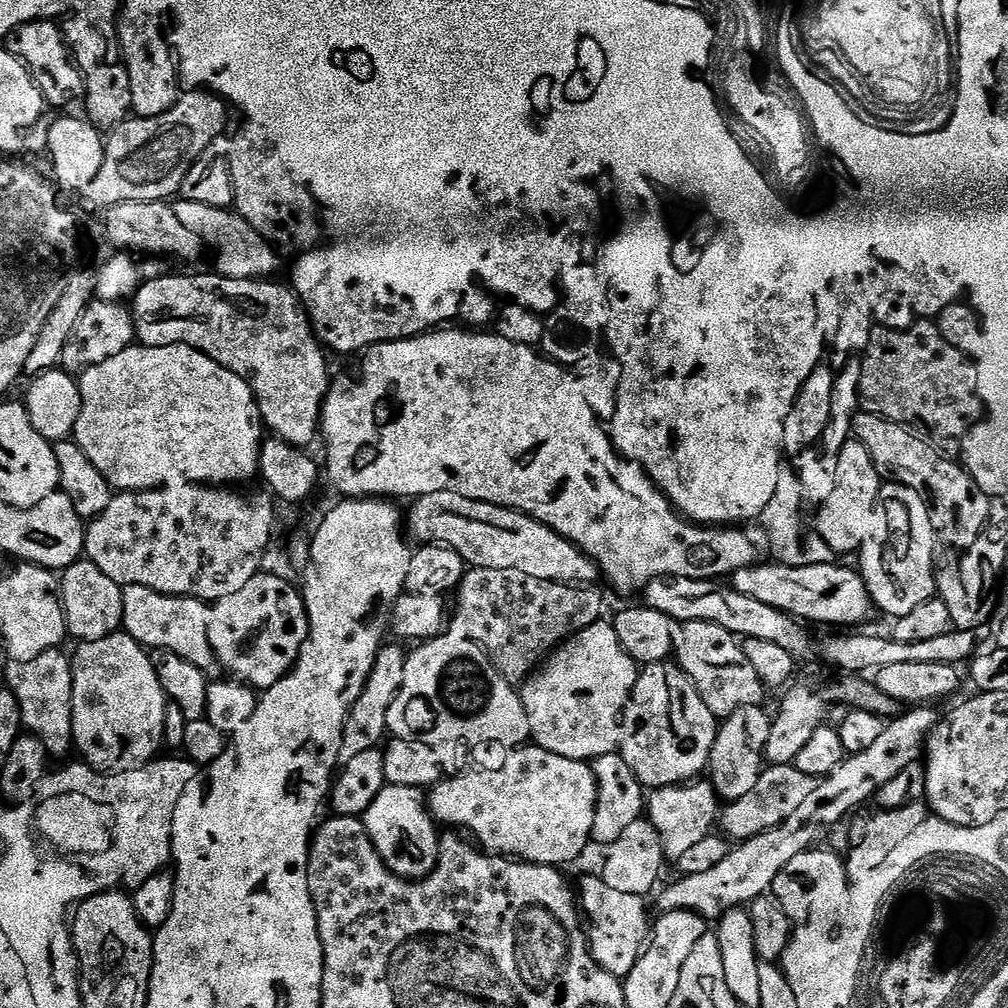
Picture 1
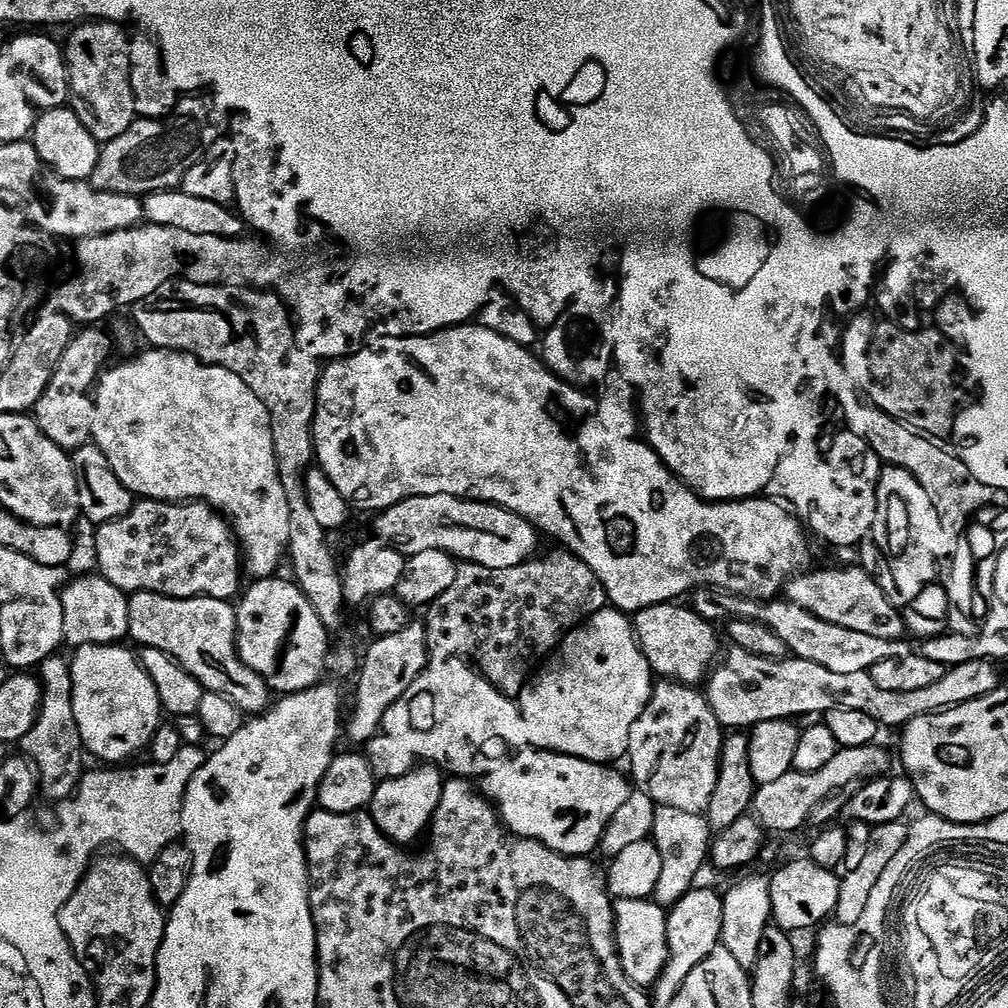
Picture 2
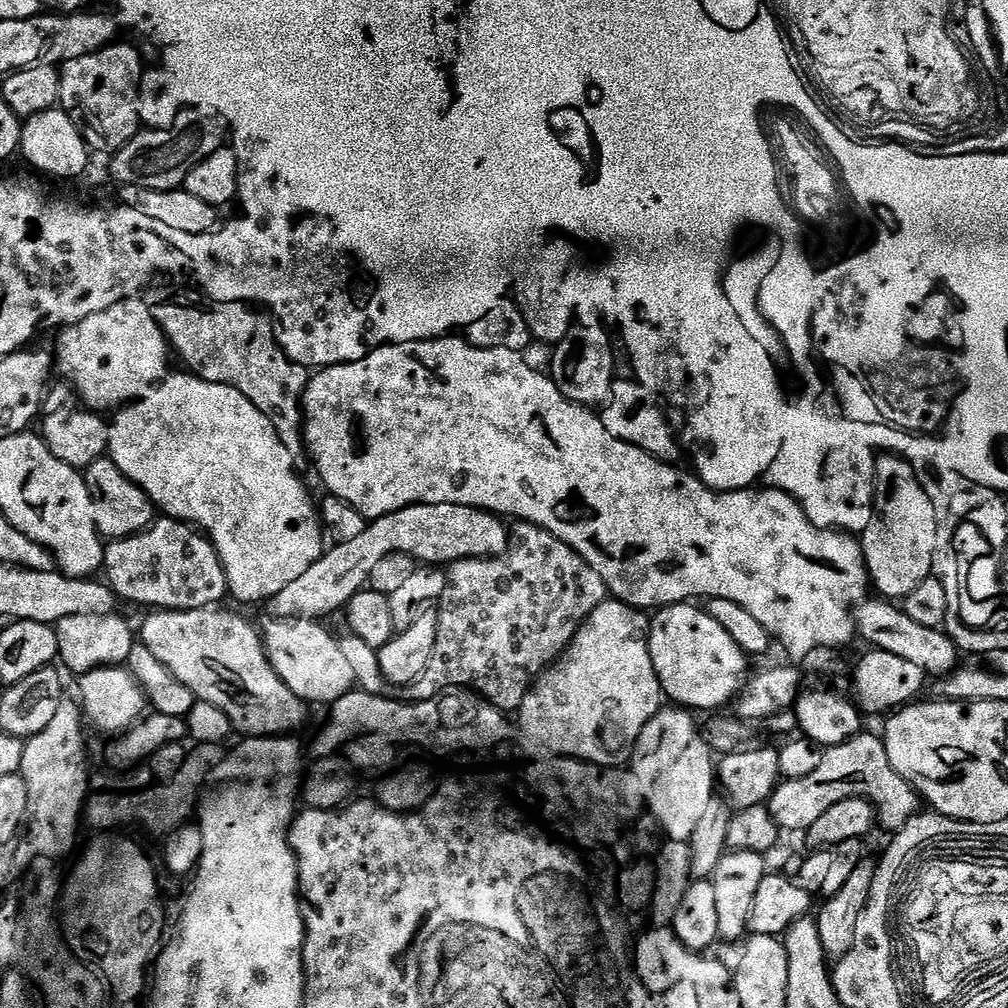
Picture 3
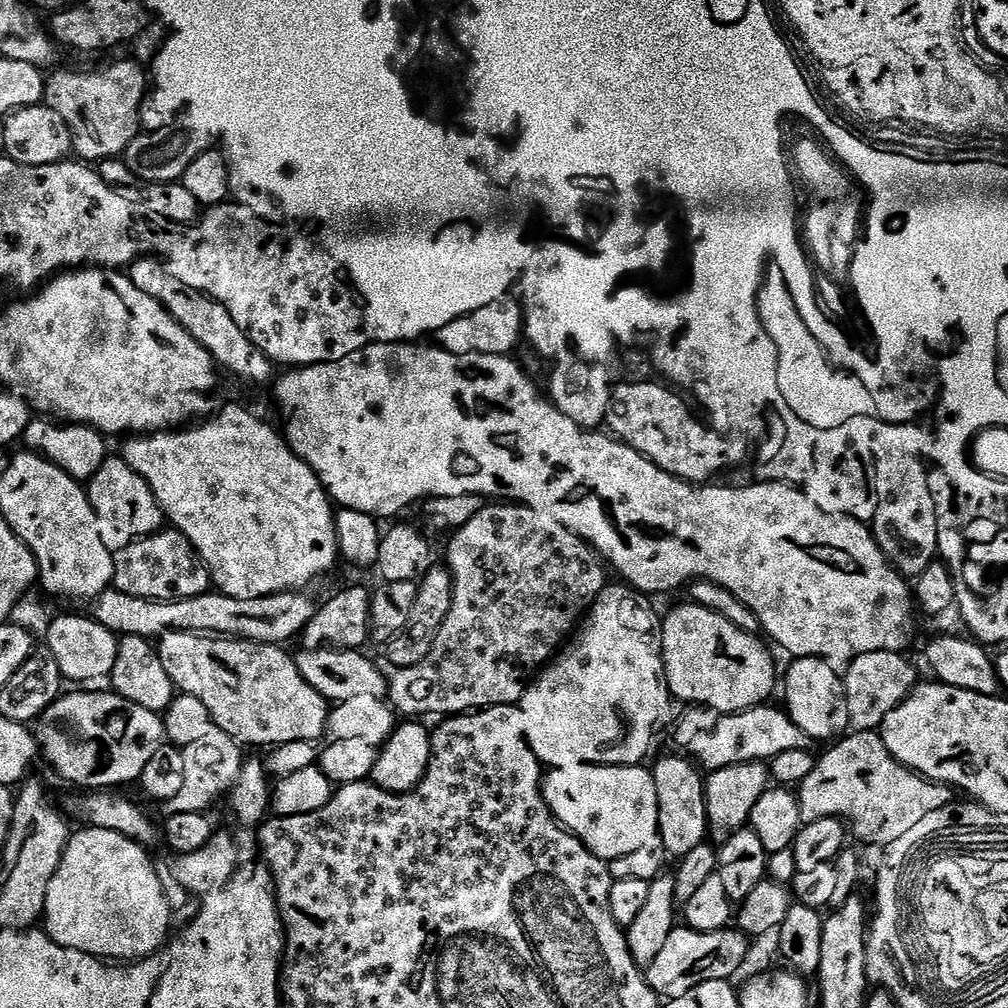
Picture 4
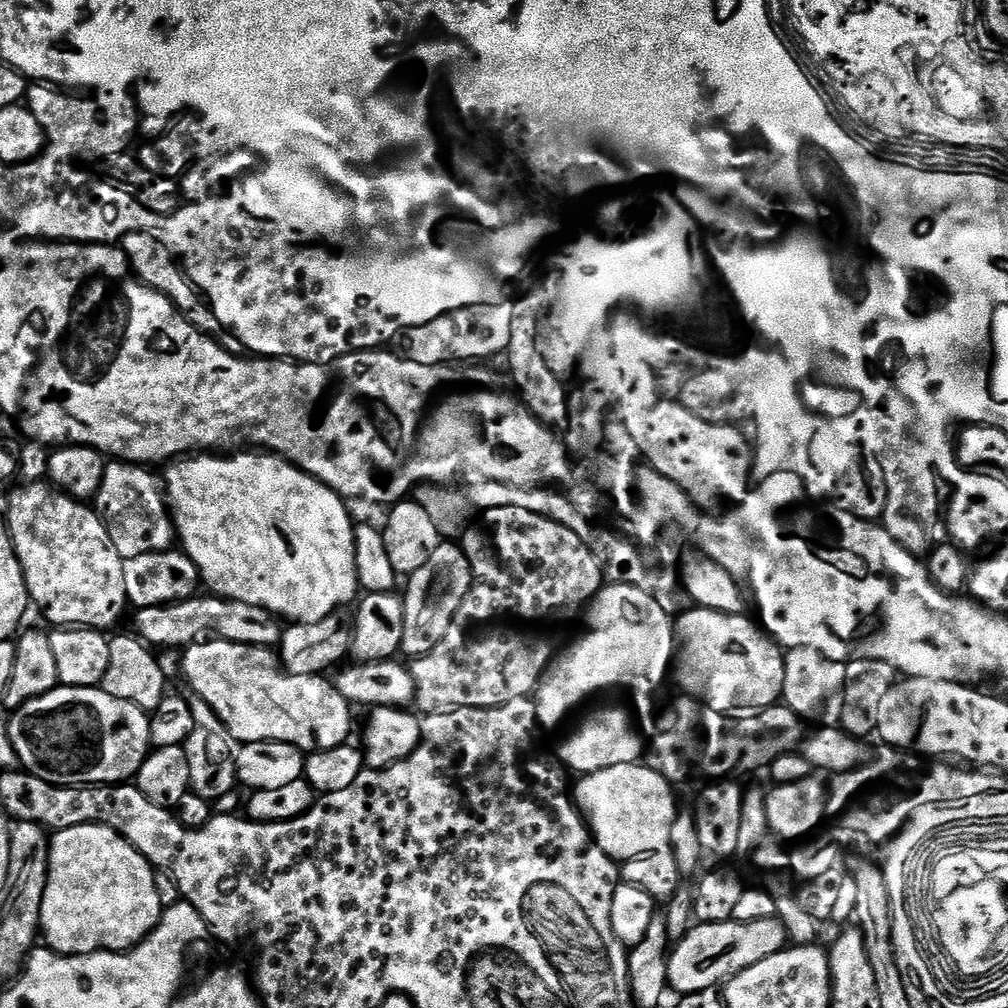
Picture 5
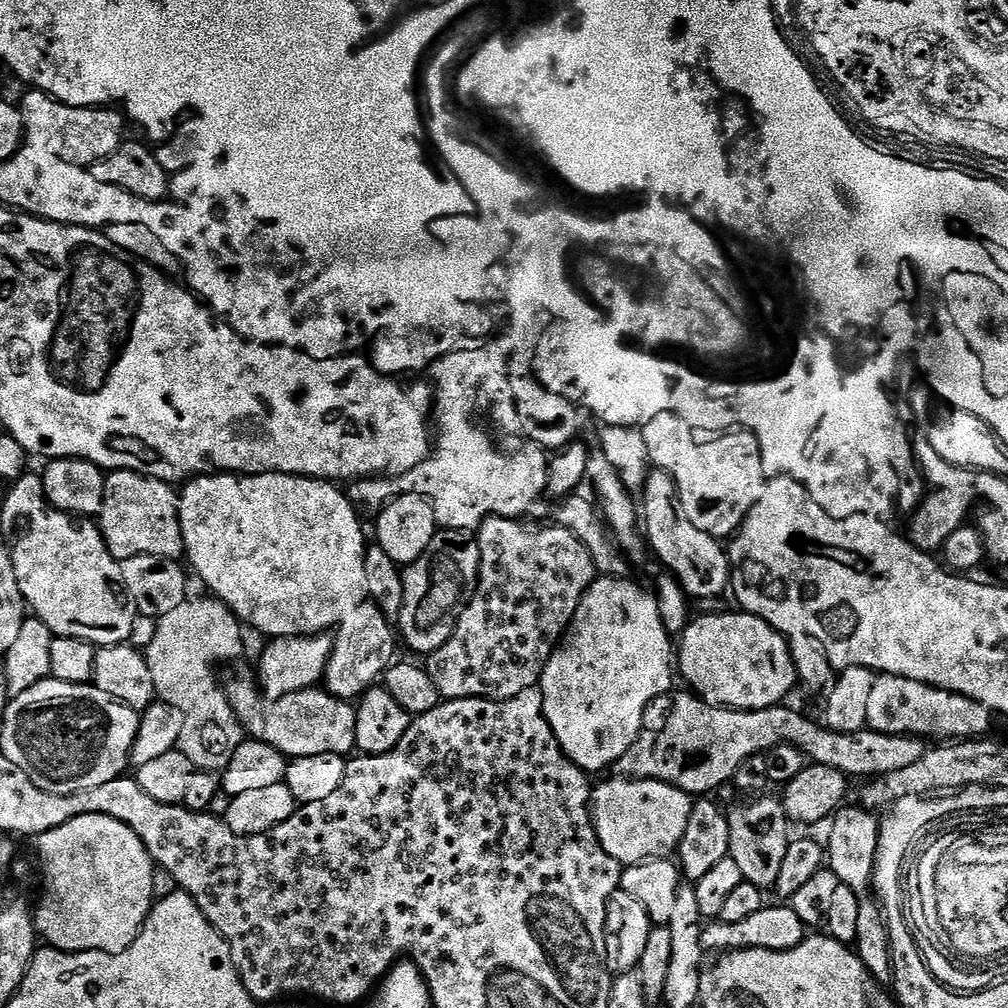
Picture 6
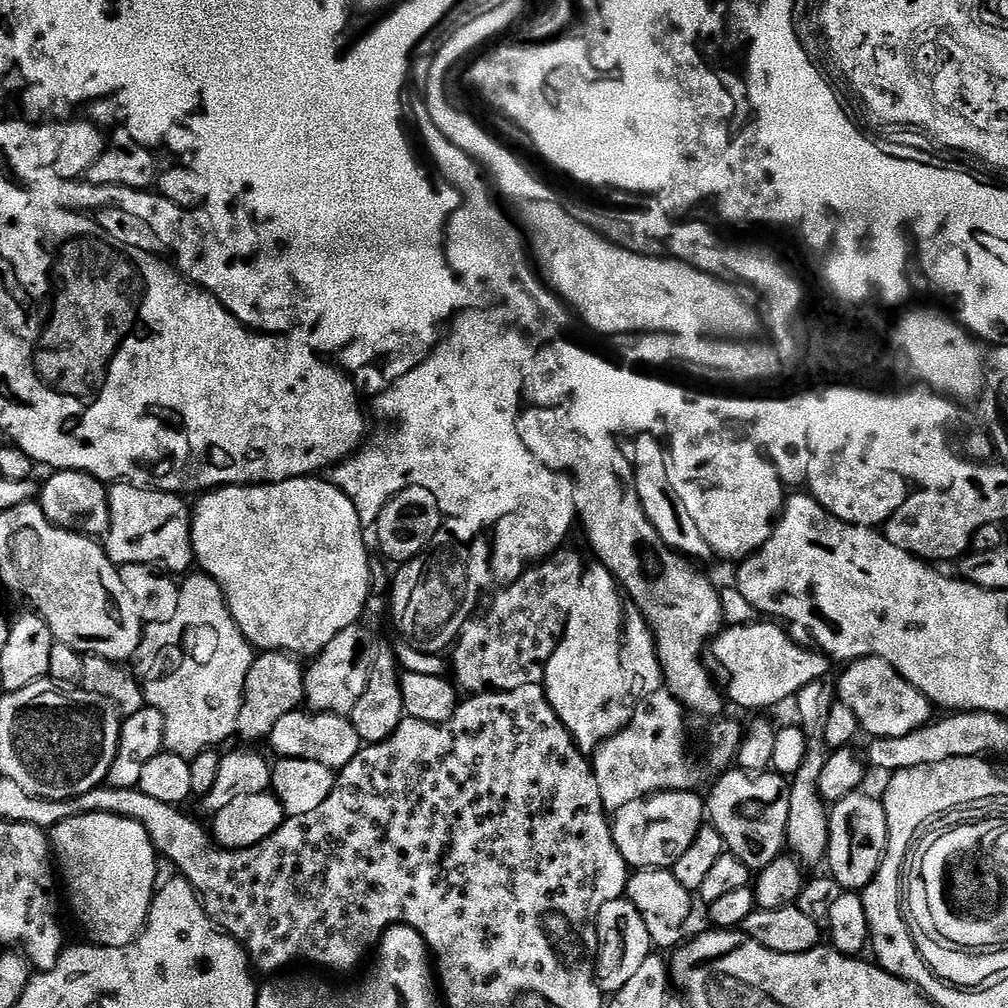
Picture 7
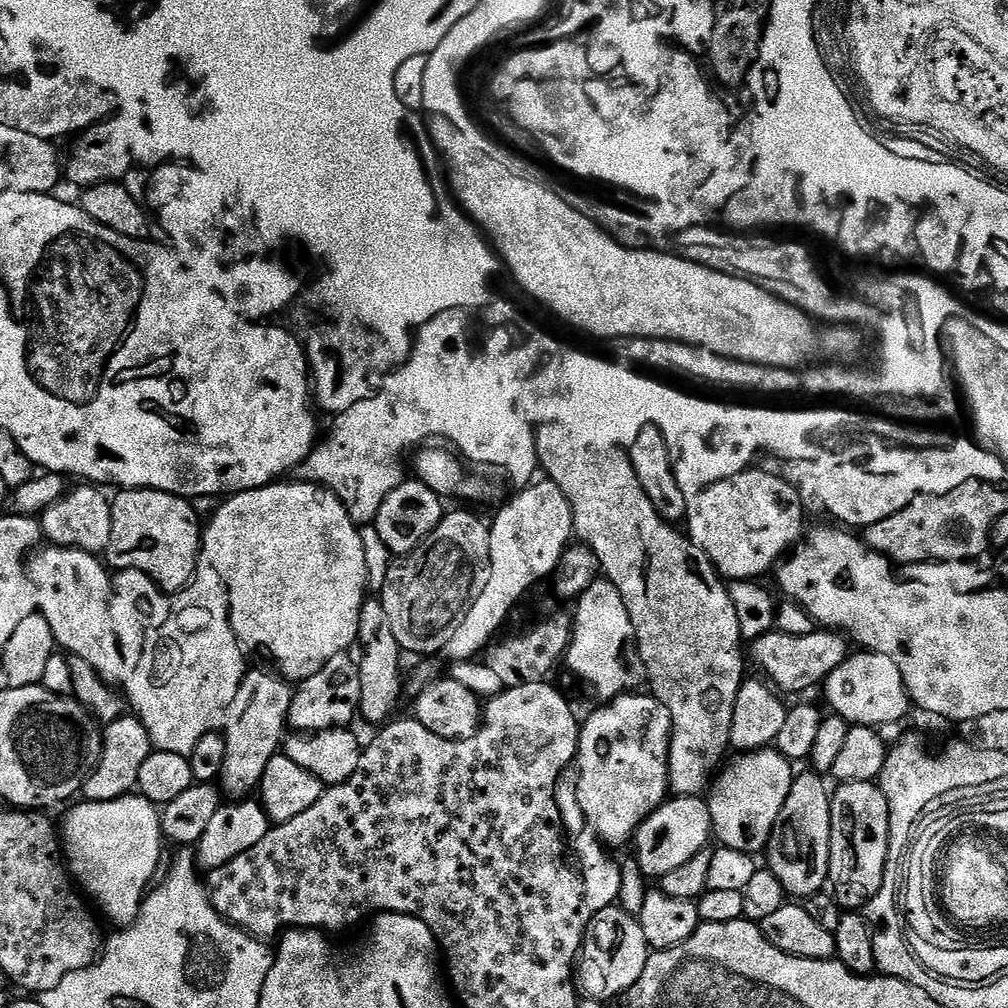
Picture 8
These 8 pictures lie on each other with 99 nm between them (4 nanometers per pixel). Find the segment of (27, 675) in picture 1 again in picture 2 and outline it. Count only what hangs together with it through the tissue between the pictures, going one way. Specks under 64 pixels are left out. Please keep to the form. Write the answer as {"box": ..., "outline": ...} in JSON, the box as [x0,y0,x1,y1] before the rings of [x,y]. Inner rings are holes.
{"box":[19,654,86,800],"outline":[[[57,654],[43,660],[38,666],[38,679],[44,689],[40,703],[40,713],[26,738],[19,747],[23,755],[31,760],[40,775],[42,796],[48,800],[64,800],[73,795],[80,785],[80,778],[86,771],[86,753],[82,734],[78,734],[78,722],[74,722],[74,702],[72,701],[72,666],[63,655]]]}

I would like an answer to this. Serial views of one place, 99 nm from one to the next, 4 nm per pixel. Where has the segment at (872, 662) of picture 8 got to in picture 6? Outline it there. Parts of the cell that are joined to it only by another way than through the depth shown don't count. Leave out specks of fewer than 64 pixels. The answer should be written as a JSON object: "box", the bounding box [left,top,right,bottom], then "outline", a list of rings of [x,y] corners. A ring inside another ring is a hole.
{"box":[868,676,994,740],"outline":[[[876,676],[874,690],[870,690],[868,714],[868,728],[874,732],[885,732],[891,736],[944,736],[940,738],[955,738],[956,740],[971,740],[973,738],[984,738],[989,735],[992,728],[994,713],[986,706],[974,702],[957,692],[947,692],[941,688],[935,688],[922,682],[914,682],[905,676]]]}

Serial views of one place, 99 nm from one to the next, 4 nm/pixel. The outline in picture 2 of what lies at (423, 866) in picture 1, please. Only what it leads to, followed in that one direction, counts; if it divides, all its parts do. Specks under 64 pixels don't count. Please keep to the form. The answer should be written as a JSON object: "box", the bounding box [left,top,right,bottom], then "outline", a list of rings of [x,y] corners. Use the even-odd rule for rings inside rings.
{"box":[370,762,445,846],"outline":[[[429,762],[421,763],[410,770],[402,778],[393,780],[381,780],[374,790],[374,798],[370,805],[370,815],[395,844],[401,846],[412,846],[416,839],[423,837],[429,831],[434,814],[438,810],[438,802],[442,798],[444,789],[445,773],[439,767]]]}

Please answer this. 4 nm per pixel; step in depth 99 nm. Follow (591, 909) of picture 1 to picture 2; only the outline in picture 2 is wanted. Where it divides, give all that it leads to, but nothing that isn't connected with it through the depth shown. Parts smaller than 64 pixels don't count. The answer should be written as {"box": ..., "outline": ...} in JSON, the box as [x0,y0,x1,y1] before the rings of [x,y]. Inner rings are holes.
{"box":[614,899,668,989],"outline":[[[655,899],[616,900],[614,904],[614,939],[620,965],[638,988],[651,989],[668,964],[668,912]]]}

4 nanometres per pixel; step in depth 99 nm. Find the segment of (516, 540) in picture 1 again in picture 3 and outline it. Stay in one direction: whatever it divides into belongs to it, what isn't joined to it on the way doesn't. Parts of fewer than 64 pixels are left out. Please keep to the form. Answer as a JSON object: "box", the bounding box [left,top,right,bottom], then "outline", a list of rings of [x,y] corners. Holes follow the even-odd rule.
{"box":[266,504,510,619],"outline":[[[408,504],[365,523],[357,537],[341,539],[327,549],[294,582],[268,597],[266,607],[281,619],[324,618],[327,612],[347,605],[354,593],[365,587],[376,563],[391,552],[402,552],[413,561],[444,566],[467,556],[497,556],[508,548],[510,532],[499,515],[461,504]]]}

